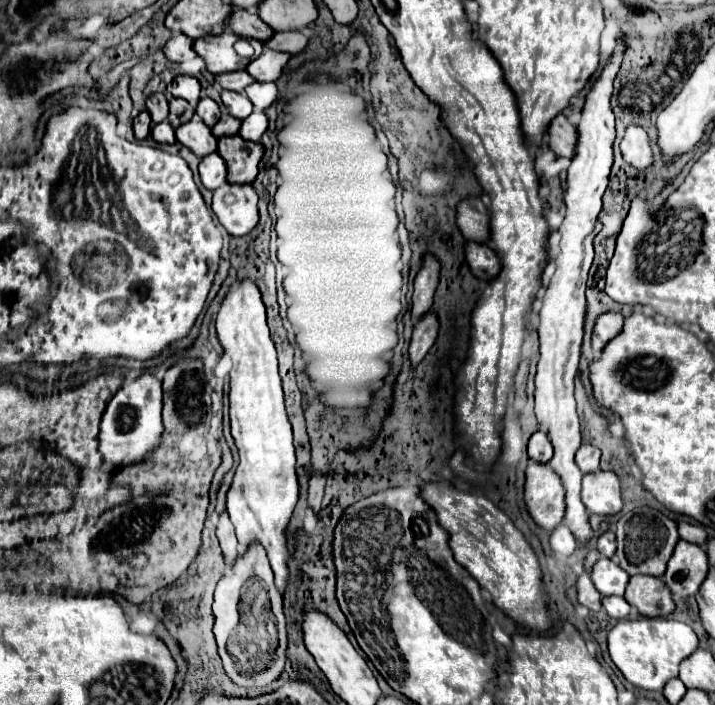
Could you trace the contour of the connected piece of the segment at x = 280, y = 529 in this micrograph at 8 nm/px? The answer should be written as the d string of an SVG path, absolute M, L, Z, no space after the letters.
M251 279L237 281L223 297L217 315L217 335L233 359L229 415L231 433L239 449L239 467L227 493L227 513L243 549L253 543L263 545L275 573L275 587L283 595L289 585L287 561L291 557L285 531L299 501L299 475L295 469L291 423L285 413L281 379L277 373L275 345L269 337L261 291Z

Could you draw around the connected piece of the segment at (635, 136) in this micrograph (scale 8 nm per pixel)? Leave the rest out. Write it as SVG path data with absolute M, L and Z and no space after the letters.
M629 125L625 137L621 141L621 155L625 163L633 165L635 169L647 169L653 165L653 151L649 145L649 135L643 127Z

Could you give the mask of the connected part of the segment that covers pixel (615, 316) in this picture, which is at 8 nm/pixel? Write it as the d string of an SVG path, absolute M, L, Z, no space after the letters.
M615 311L601 313L595 319L595 327L593 327L593 335L591 335L595 355L599 355L601 349L603 349L603 345L609 339L613 339L621 329L623 329L623 315L621 313L615 313Z

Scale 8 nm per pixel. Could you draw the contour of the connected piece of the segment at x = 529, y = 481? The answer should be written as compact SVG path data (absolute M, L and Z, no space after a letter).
M529 461L525 471L525 505L531 519L545 531L553 531L565 515L565 491L561 479L547 465Z

